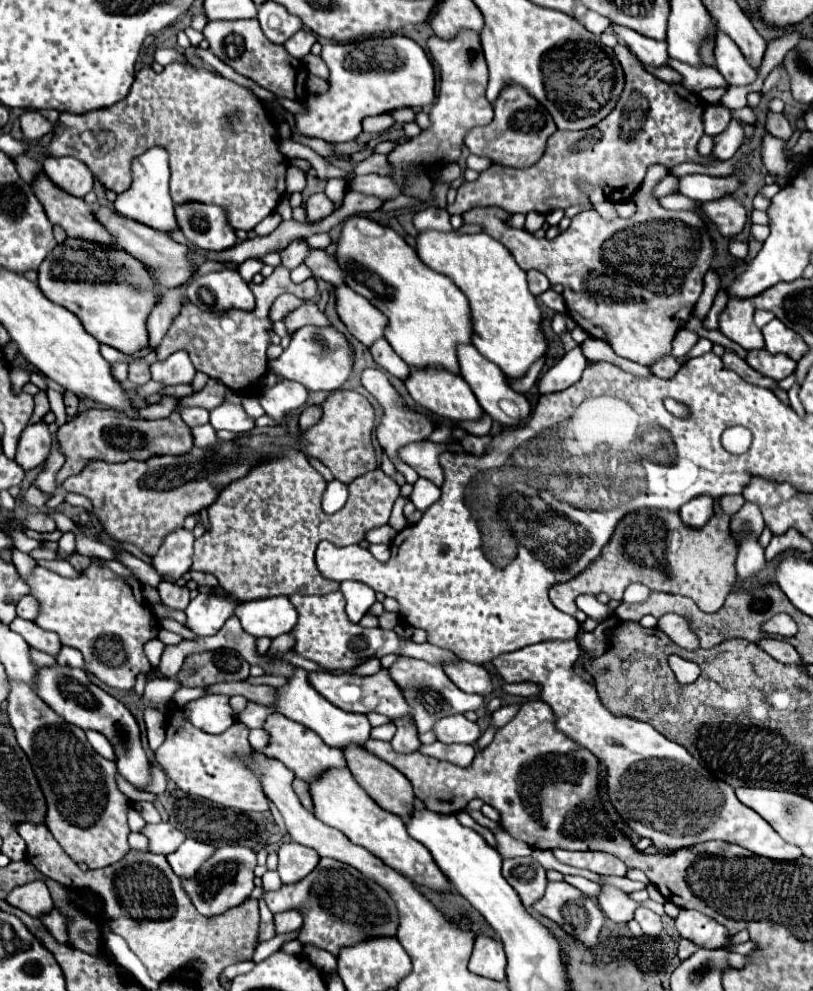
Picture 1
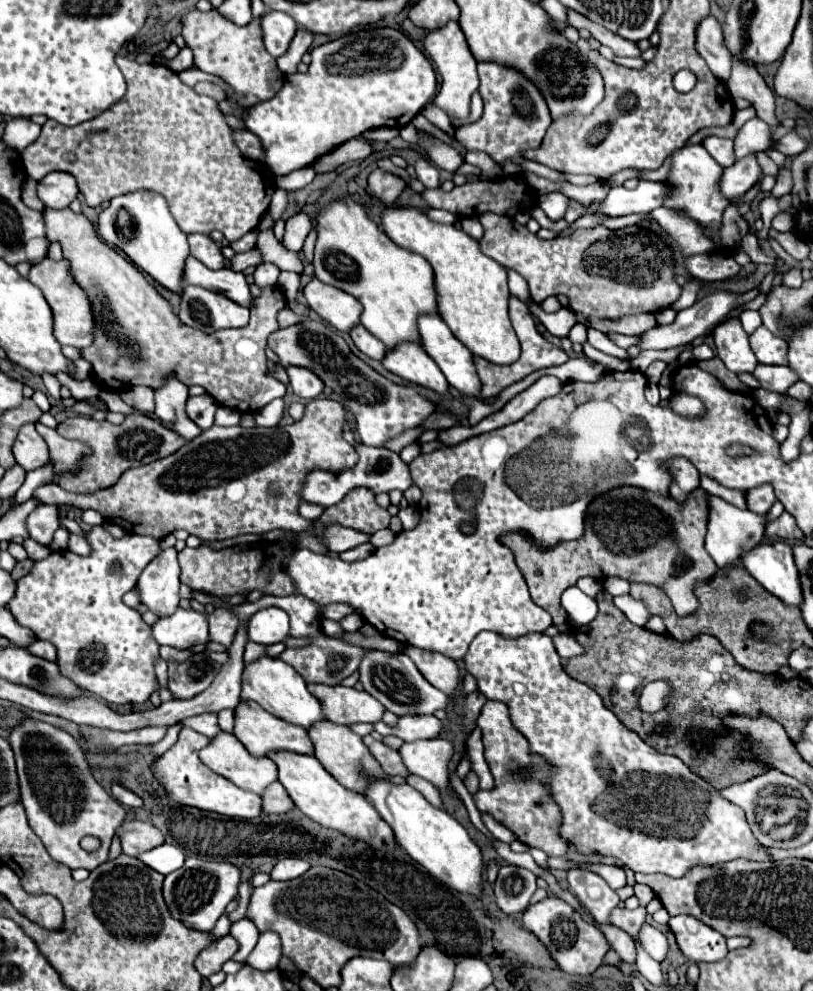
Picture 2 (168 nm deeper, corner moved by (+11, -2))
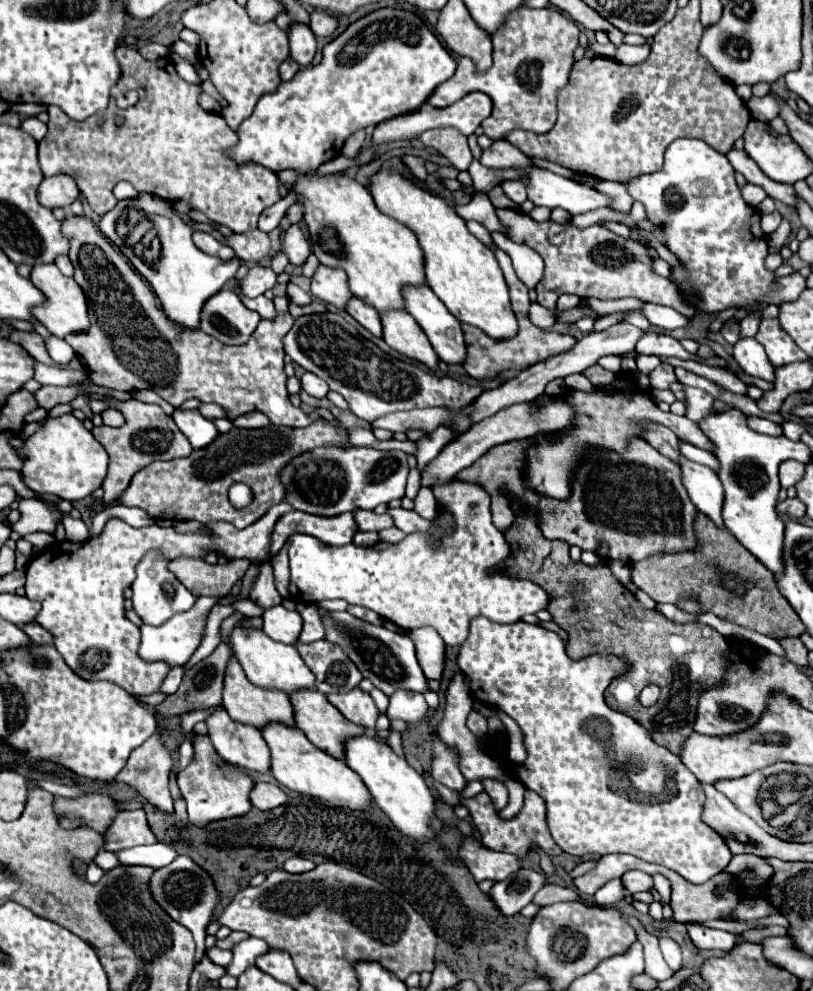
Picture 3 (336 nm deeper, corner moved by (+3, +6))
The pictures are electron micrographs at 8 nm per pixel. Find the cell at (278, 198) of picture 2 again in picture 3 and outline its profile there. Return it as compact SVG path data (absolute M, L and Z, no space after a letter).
M259 229L251 231L251 233L231 235L231 237L227 237L227 245L231 245L231 249L237 253L237 257L247 263L259 263L261 259L269 257L269 253L271 253L269 235Z

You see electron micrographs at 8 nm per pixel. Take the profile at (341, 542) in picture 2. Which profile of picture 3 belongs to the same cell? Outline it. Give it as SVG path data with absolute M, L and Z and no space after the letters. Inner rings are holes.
M313 421L313 425L303 429L289 429L289 427L277 427L269 425L263 429L239 429L231 427L229 433L219 433L213 443L209 443L205 449L195 449L189 457L183 459L171 459L171 461L153 461L141 471L133 475L133 481L129 483L129 489L121 495L119 503L127 507L139 507L147 511L153 519L171 519L171 521L189 521L195 519L203 525L209 525L213 521L227 521L233 523L237 529L243 529L255 521L259 521L273 505L281 503L285 499L285 485L281 485L281 469L301 453L307 453L315 447L345 447L345 429L337 429L337 425L325 425L325 421ZM243 481L253 489L253 503L245 509L231 507L227 499L227 491L233 483Z

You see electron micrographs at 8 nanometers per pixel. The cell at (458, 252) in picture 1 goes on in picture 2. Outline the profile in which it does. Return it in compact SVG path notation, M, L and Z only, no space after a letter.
M387 207L381 213L381 225L387 237L399 247L419 253L433 267L433 283L437 293L437 313L449 325L453 335L473 353L495 361L497 365L513 363L519 353L519 341L509 321L509 287L505 269L483 255L479 243L463 229L437 223L421 209Z

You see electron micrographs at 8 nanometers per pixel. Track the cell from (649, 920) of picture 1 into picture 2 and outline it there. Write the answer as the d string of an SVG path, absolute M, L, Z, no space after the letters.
M643 925L643 929L641 929L641 933L639 933L639 937L641 937L641 945L643 945L643 949L655 959L655 961L663 961L665 957L667 957L667 953L669 953L669 943L667 943L667 937L659 931L659 929L655 929L655 927L651 927L651 925Z

